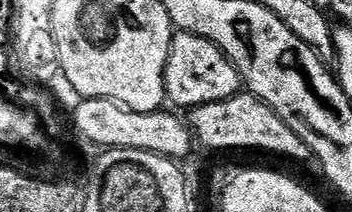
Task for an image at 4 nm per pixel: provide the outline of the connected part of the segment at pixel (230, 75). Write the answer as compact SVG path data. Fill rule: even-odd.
M177 32L173 36L168 66L164 72L164 91L167 100L177 105L177 110L191 111L199 105L228 101L237 96L241 89L240 72L217 45L189 33Z

